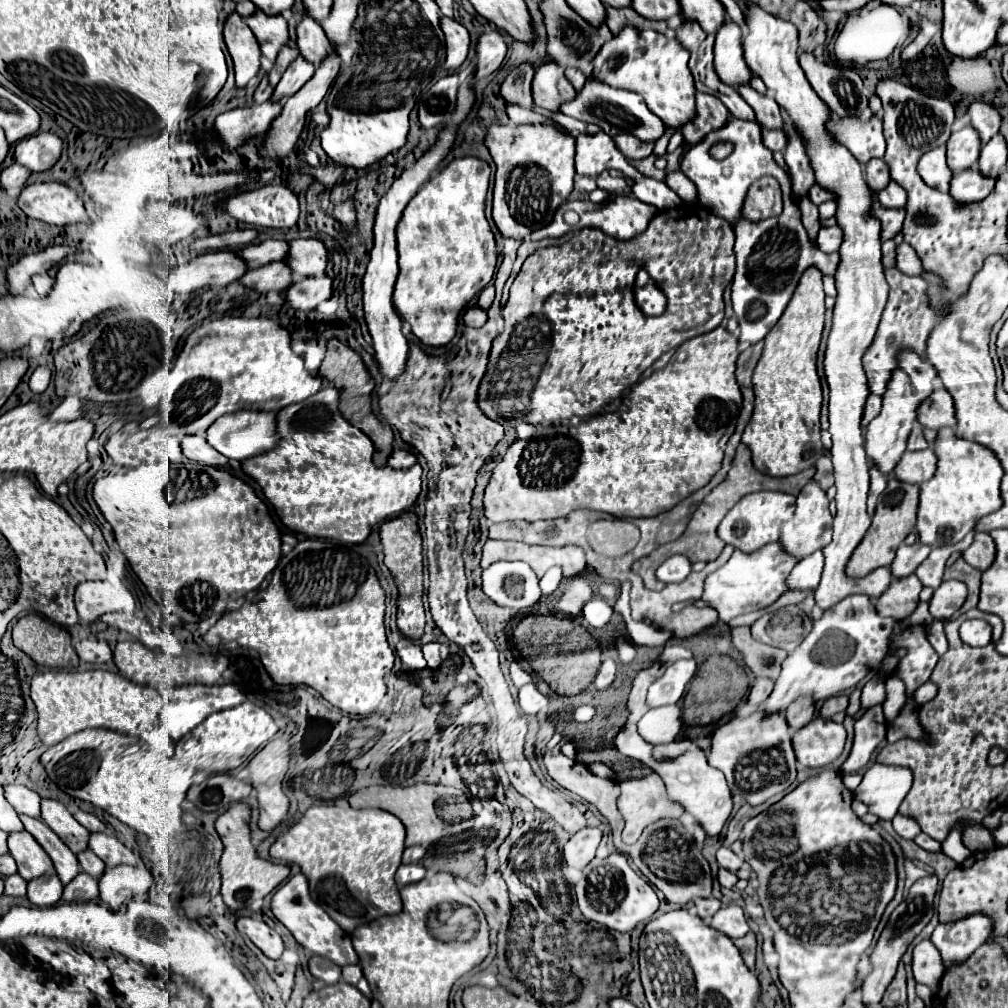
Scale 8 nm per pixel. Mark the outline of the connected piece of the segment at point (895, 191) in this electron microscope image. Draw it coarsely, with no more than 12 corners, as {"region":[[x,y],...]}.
{"region":[[894,181],[878,193],[882,207],[904,207],[906,195]]}

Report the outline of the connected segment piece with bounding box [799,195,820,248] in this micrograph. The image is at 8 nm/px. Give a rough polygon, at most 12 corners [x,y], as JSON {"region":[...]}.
{"region":[[807,195],[800,197],[802,223],[813,247],[820,230],[819,211]]}

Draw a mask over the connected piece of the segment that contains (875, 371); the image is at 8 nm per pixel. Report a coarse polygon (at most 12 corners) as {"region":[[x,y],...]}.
{"region":[[884,269],[890,297],[862,357],[884,393],[898,349],[924,355],[936,321],[922,277]]}

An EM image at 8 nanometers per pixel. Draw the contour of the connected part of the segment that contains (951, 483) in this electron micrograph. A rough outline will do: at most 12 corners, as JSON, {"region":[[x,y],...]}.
{"region":[[938,429],[920,485],[922,543],[956,545],[1000,509],[988,447]]}

